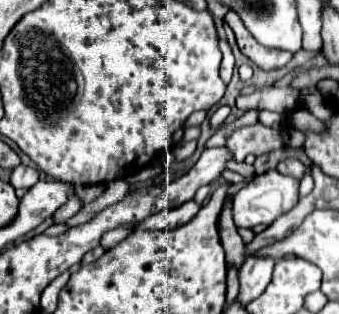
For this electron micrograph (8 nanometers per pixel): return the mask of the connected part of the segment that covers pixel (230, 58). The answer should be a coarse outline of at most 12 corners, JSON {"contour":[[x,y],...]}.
{"contour":[[218,38],[222,52],[220,76],[228,84],[234,68],[234,54],[230,44]]}

